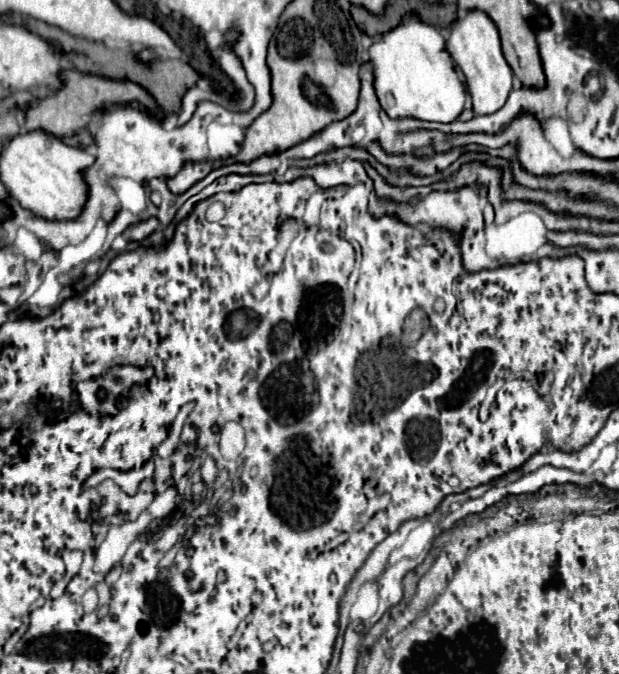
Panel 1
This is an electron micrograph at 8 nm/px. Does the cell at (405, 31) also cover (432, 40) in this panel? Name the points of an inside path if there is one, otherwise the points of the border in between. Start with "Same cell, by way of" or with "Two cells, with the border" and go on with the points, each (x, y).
Same cell, by way of (419, 33)

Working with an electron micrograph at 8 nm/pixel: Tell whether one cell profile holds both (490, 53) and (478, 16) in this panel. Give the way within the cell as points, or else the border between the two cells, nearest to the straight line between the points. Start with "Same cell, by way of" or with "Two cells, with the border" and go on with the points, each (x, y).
Same cell, by way of (487, 35)

